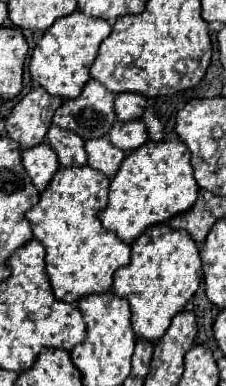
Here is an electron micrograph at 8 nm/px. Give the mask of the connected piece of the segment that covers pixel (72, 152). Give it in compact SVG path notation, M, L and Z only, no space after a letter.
M51 125L47 131L47 143L57 153L61 167L81 167L87 163L87 153L83 149L85 141L77 137L77 133L69 133L67 129L59 129L57 125Z

